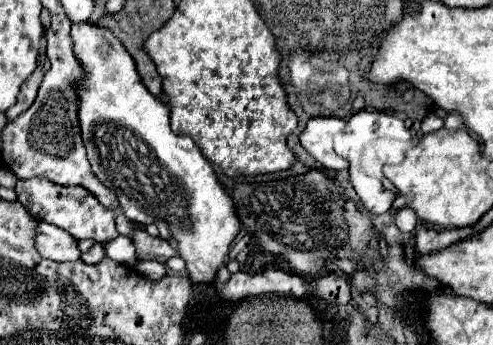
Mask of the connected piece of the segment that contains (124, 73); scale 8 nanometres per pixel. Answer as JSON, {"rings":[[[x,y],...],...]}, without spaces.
{"rings":[[[87,22],[73,24],[71,40],[75,58],[83,68],[83,78],[75,84],[75,94],[79,96],[81,138],[87,148],[93,174],[99,182],[103,182],[103,186],[115,192],[127,220],[137,222],[139,226],[157,224],[161,236],[163,224],[173,232],[171,246],[175,246],[177,254],[185,260],[191,282],[213,282],[217,270],[227,266],[229,248],[241,230],[231,196],[219,184],[211,164],[205,160],[195,142],[189,136],[179,136],[171,130],[169,106],[149,94],[149,90],[141,84],[133,58],[111,30]]]}

